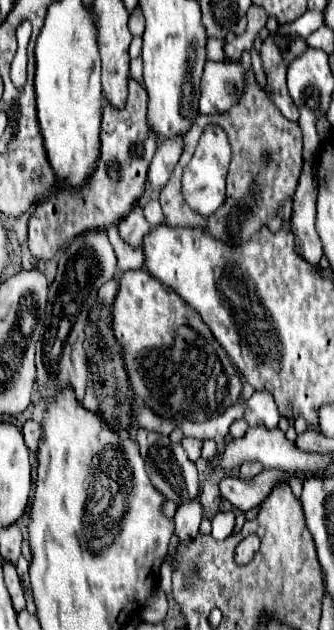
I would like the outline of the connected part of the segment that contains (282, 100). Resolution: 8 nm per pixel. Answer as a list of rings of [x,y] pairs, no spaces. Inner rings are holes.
[[[269,36],[266,42],[262,44],[262,64],[268,76],[268,84],[266,84],[266,92],[270,96],[270,100],[280,108],[280,112],[288,118],[298,122],[300,112],[296,108],[296,104],[292,102],[287,88],[287,70],[288,60],[292,60],[292,56],[300,56],[308,48],[304,38],[296,38],[290,44],[288,52],[280,52],[279,48],[274,42],[273,36]]]

